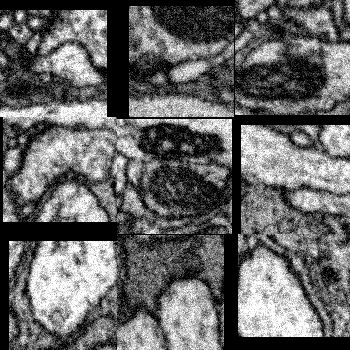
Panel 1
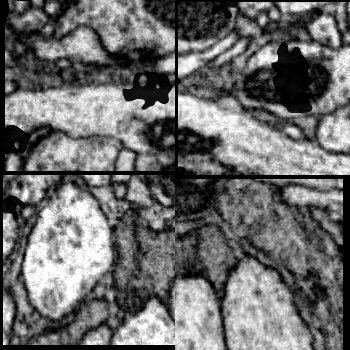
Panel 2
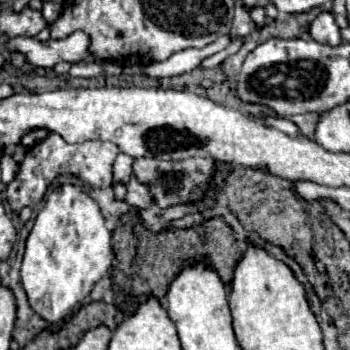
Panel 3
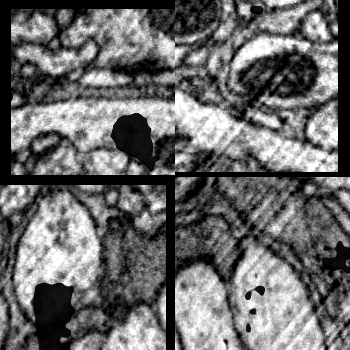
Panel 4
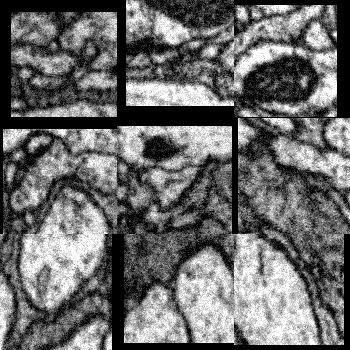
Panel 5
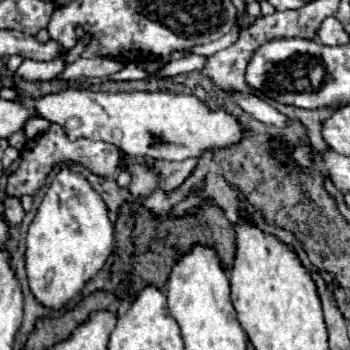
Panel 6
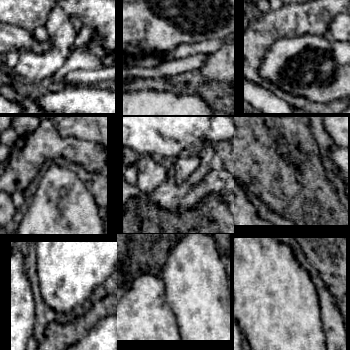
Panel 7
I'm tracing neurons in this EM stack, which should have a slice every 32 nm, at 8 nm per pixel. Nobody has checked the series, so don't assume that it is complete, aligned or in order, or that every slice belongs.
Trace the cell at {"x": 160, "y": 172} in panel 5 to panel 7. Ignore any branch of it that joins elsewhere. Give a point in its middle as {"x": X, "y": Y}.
{"x": 183, "y": 168}

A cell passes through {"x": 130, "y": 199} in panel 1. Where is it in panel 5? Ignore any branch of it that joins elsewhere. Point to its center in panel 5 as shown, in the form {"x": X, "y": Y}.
{"x": 141, "y": 194}

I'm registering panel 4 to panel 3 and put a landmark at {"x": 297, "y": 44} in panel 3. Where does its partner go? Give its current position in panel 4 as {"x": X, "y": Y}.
{"x": 285, "y": 40}

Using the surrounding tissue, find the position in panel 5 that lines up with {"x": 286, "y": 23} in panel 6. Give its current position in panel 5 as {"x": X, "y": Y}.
{"x": 273, "y": 27}

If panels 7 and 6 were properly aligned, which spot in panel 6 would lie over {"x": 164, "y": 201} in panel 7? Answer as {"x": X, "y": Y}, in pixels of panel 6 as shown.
{"x": 158, "y": 202}

